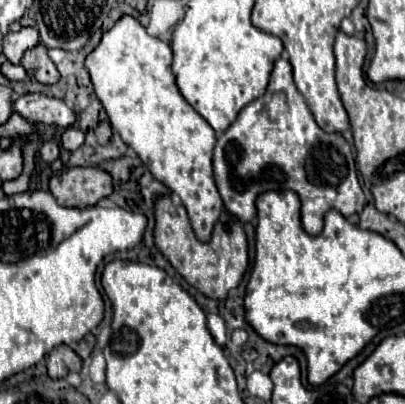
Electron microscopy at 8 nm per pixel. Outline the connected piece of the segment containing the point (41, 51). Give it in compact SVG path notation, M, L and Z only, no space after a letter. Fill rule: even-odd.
M38 44L24 54L22 66L42 84L56 84L60 80L60 72L48 58L48 48L44 44Z

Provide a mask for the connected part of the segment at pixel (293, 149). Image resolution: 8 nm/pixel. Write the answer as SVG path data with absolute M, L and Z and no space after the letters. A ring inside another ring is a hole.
M286 54L274 64L274 70L270 74L270 84L264 96L246 104L240 110L238 118L232 122L232 126L218 138L214 146L214 180L226 210L232 212L240 222L250 222L256 216L256 196L268 190L292 190L300 196L302 224L308 234L322 232L324 214L332 208L336 208L342 216L360 214L364 208L364 192L358 182L350 144L344 140L342 134L324 132L316 124L310 108L306 106L302 94L298 92L292 80L292 66Z

